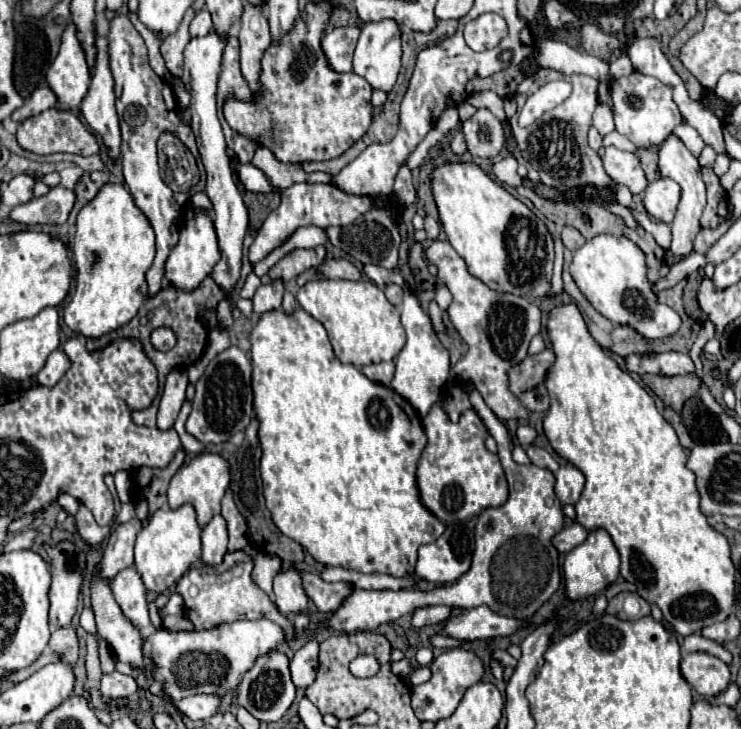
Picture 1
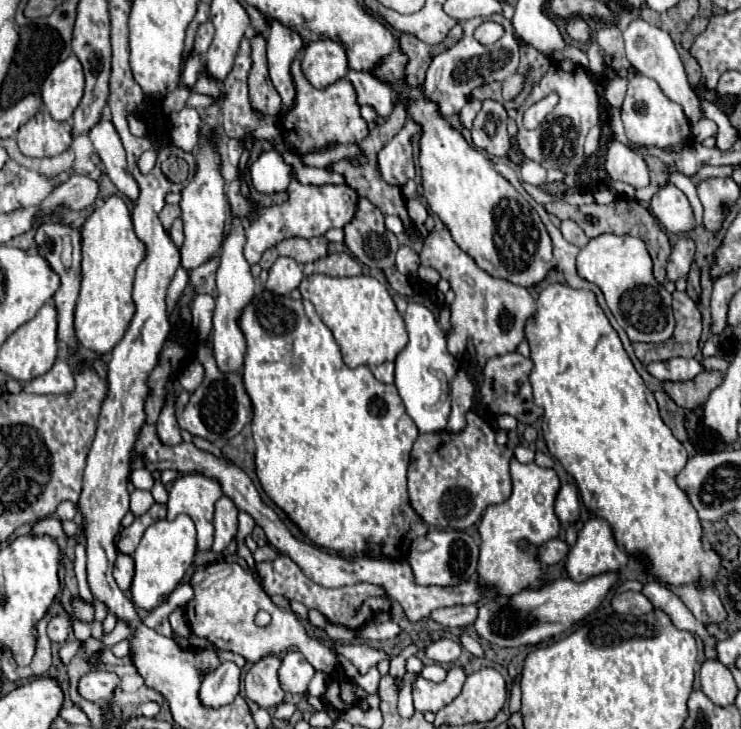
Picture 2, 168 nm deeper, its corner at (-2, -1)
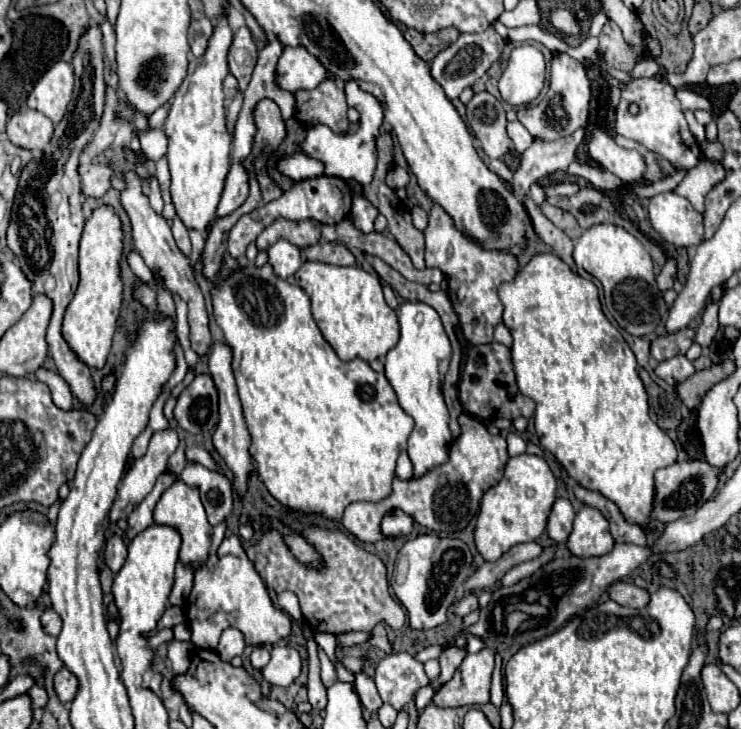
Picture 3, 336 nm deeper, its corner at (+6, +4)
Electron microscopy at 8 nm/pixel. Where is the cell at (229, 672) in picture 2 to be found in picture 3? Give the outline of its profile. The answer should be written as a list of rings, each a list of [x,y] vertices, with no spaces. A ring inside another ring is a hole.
[[[227,628],[223,634],[221,634],[221,640],[219,640],[219,646],[217,646],[217,654],[223,662],[235,658],[237,654],[243,654],[245,650],[245,640],[243,640],[243,634],[235,628]]]

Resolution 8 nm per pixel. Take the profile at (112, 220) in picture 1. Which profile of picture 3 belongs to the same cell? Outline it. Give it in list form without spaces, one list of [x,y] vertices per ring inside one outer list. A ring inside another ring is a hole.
[[[99,206],[85,222],[79,246],[79,288],[67,306],[63,320],[63,338],[73,352],[87,364],[103,368],[111,350],[111,338],[117,328],[117,318],[123,302],[123,280],[119,260],[123,256],[123,226],[113,206]]]

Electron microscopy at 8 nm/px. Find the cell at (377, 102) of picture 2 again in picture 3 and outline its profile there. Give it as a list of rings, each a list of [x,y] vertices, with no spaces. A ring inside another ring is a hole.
[[[355,80],[345,82],[345,94],[347,94],[347,104],[357,108],[357,112],[361,114],[359,130],[353,134],[337,136],[337,140],[333,140],[333,138],[323,138],[323,130],[313,126],[307,130],[307,136],[301,142],[301,152],[309,158],[323,162],[327,176],[337,176],[343,180],[355,180],[359,184],[369,184],[375,170],[375,140],[379,136],[379,126],[383,122],[383,106],[373,94],[361,90]]]

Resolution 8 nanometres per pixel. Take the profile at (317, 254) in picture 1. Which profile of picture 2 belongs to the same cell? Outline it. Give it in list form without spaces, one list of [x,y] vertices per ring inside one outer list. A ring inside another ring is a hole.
[[[289,237],[279,241],[279,245],[267,249],[267,253],[263,253],[259,265],[261,269],[269,269],[277,257],[285,255],[285,257],[293,257],[297,263],[311,263],[317,261],[319,257],[327,255],[327,245],[329,241],[325,237],[311,237],[311,239],[303,239],[303,237]]]

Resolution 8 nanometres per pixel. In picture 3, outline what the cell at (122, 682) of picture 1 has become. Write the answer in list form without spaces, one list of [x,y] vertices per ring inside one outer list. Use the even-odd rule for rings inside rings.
[[[61,668],[59,674],[55,676],[55,692],[63,704],[71,702],[79,690],[79,680],[75,674],[71,674],[67,668]]]

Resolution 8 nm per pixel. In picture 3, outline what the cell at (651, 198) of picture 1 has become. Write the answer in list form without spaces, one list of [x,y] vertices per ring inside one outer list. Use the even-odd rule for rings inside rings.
[[[663,192],[649,202],[651,226],[675,246],[697,246],[703,240],[703,216],[675,192]]]

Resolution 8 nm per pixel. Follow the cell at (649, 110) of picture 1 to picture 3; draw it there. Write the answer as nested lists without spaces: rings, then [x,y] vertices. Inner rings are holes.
[[[655,76],[651,78],[635,78],[621,88],[621,102],[617,106],[617,134],[631,138],[643,144],[647,150],[661,154],[667,158],[675,168],[691,170],[701,162],[701,148],[695,136],[687,128],[687,120],[677,100],[677,90]],[[635,102],[639,106],[639,114],[629,112],[629,104]]]

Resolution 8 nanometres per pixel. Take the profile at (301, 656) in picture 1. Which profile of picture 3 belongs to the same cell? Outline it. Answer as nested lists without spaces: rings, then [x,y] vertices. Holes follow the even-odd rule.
[[[273,646],[271,662],[263,668],[263,678],[273,686],[289,686],[301,674],[301,656],[291,646]]]

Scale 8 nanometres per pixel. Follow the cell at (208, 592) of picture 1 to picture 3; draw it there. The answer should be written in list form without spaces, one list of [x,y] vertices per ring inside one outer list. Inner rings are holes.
[[[225,538],[217,552],[231,552],[221,556],[215,566],[201,566],[195,572],[193,590],[187,598],[187,624],[191,630],[191,644],[195,648],[215,650],[221,632],[227,628],[237,628],[243,632],[247,646],[273,646],[281,638],[291,634],[291,618],[283,610],[275,608],[269,592],[249,562],[239,538]],[[199,608],[199,614],[197,614]]]

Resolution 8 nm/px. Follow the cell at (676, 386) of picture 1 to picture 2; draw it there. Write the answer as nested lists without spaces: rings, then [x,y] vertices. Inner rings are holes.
[[[703,371],[691,381],[663,383],[663,389],[683,409],[695,409],[695,407],[703,405],[707,401],[709,393],[721,383],[719,375],[721,375],[719,371]]]

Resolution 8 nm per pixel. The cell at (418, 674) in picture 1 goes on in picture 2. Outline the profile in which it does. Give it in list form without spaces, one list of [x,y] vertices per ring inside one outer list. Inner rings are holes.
[[[427,665],[427,667],[421,671],[421,675],[423,675],[425,679],[429,679],[429,681],[439,683],[439,681],[443,681],[443,679],[445,679],[447,671],[445,671],[441,665]]]

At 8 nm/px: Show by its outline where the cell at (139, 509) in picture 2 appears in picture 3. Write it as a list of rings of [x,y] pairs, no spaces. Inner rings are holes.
[[[171,426],[151,436],[147,454],[141,460],[137,460],[137,464],[131,466],[131,470],[123,476],[119,484],[117,500],[109,514],[111,522],[117,522],[119,518],[127,518],[131,510],[137,504],[141,504],[141,500],[151,492],[157,476],[165,472],[167,460],[177,450],[177,444],[179,444],[179,434]]]

